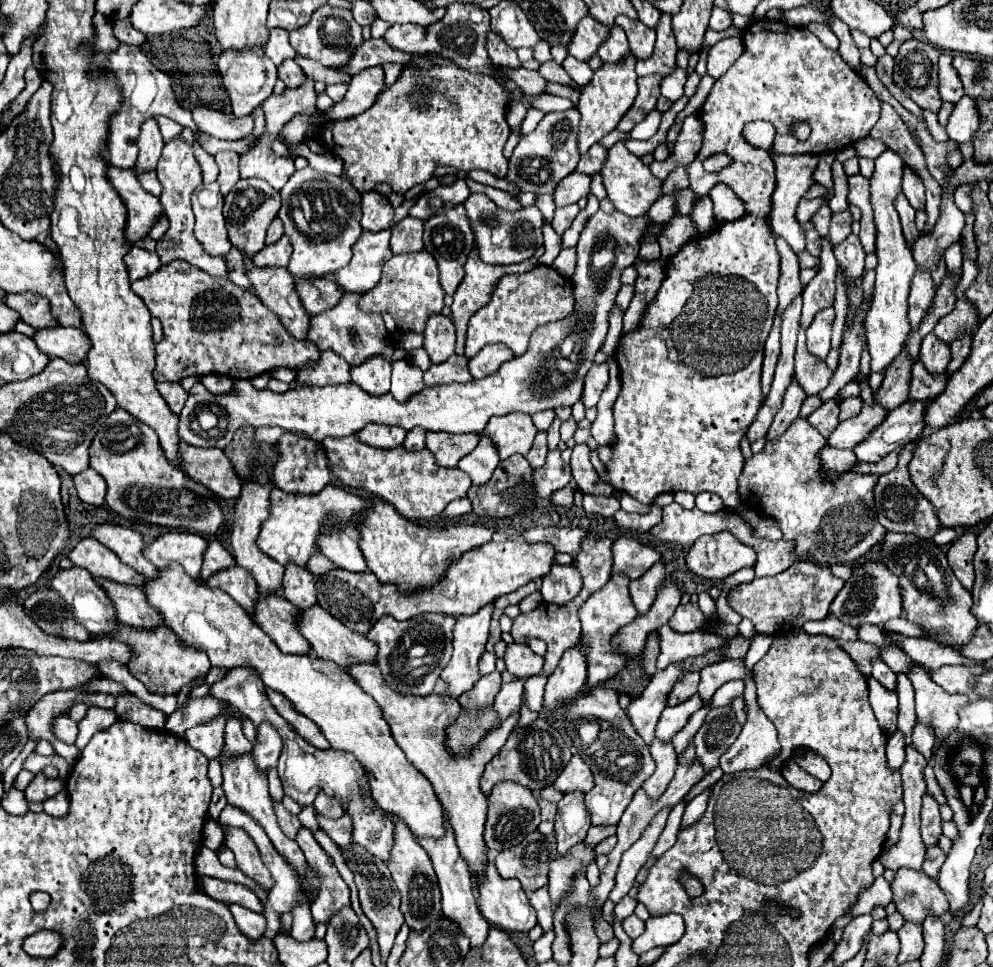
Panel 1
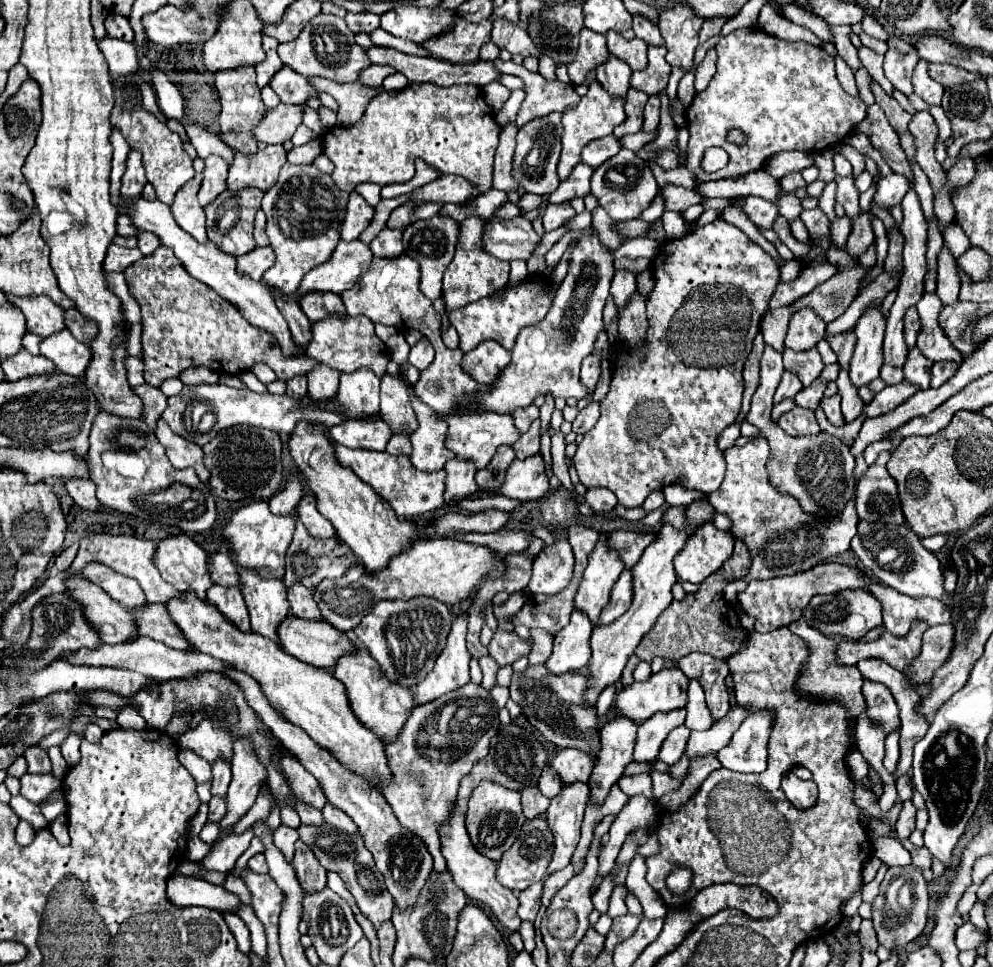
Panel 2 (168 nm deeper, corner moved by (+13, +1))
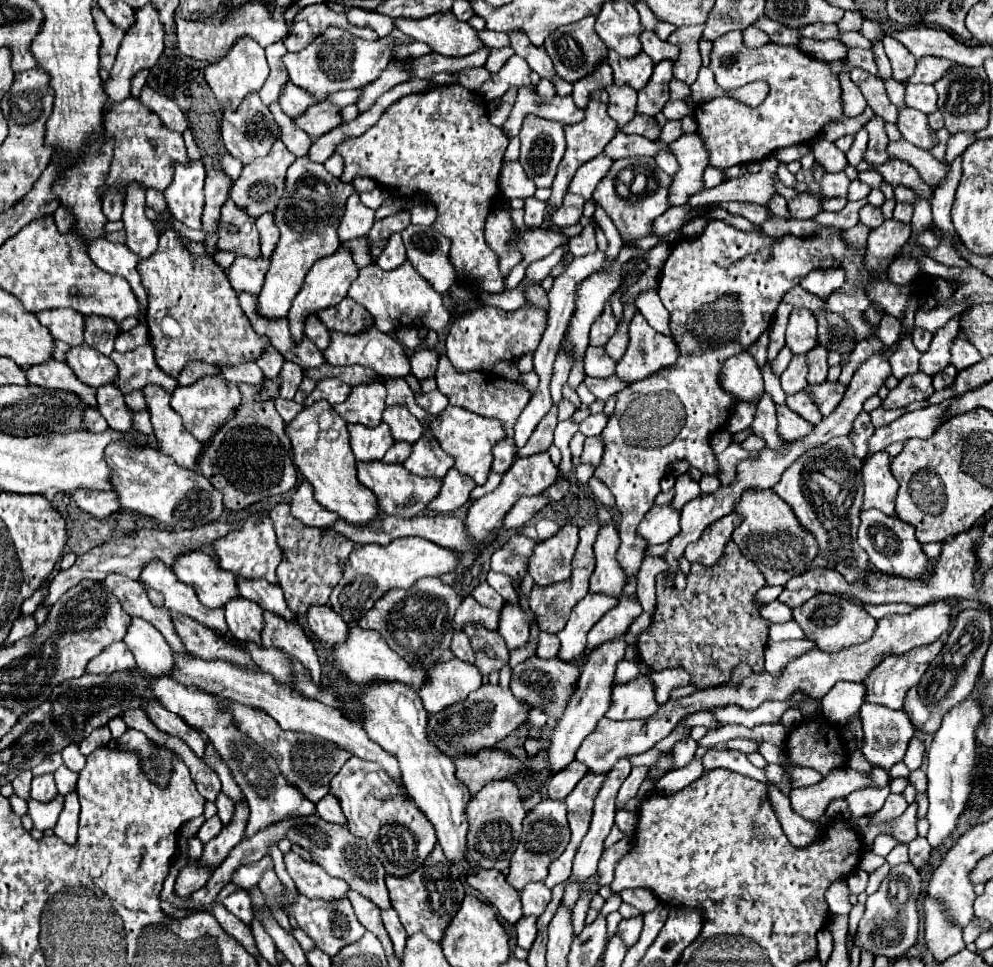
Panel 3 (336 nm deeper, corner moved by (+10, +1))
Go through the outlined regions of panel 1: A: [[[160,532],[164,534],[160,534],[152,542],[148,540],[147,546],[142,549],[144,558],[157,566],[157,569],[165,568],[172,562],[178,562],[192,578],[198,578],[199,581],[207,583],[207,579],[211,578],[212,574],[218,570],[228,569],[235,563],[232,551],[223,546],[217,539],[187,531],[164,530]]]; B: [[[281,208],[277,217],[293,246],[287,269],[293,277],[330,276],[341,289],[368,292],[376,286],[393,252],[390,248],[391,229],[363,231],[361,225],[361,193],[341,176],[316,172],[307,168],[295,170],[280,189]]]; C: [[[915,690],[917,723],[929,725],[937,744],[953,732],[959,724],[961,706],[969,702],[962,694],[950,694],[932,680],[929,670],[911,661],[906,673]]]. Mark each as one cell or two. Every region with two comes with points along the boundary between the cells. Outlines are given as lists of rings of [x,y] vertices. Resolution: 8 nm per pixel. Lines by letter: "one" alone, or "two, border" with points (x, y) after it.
A: two, border (210, 538), (202, 554), (198, 577)
B: two, border (363, 231), (352, 246), (352, 254), (348, 263), (338, 269), (332, 276)
C: one

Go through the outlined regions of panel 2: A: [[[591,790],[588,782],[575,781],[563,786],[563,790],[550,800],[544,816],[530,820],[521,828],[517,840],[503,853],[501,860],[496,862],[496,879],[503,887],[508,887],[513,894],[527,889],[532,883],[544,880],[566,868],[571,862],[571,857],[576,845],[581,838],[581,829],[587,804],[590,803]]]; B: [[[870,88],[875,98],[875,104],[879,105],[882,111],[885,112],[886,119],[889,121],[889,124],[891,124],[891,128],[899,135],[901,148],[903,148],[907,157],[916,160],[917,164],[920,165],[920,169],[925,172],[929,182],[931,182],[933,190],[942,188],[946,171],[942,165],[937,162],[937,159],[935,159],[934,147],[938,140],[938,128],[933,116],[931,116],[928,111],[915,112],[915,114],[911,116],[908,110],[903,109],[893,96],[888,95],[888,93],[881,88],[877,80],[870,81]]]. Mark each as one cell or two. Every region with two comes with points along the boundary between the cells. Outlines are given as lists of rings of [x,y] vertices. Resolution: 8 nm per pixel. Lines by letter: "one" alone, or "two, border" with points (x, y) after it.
A: two, border (544, 815), (553, 838), (553, 852), (546, 868), (546, 875)
B: two, border (912, 116), (907, 122), (907, 131), (911, 136), (911, 144), (915, 151), (913, 158)

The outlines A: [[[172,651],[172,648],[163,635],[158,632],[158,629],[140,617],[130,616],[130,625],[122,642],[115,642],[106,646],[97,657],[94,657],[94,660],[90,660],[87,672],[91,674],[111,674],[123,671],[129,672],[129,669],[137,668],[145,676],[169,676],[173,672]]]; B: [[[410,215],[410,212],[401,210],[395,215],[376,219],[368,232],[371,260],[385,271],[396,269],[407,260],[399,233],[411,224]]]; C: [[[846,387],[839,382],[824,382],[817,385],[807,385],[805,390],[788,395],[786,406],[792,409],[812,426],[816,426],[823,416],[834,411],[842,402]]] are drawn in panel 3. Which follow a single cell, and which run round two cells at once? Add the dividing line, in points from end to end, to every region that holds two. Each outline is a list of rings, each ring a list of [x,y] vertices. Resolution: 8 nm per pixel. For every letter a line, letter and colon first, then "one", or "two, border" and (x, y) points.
A: two, border (122, 643), (131, 652), (135, 667)
B: two, border (398, 234), (394, 232), (388, 238), (377, 254), (376, 260)
C: two, border (806, 389), (813, 403), (823, 415)

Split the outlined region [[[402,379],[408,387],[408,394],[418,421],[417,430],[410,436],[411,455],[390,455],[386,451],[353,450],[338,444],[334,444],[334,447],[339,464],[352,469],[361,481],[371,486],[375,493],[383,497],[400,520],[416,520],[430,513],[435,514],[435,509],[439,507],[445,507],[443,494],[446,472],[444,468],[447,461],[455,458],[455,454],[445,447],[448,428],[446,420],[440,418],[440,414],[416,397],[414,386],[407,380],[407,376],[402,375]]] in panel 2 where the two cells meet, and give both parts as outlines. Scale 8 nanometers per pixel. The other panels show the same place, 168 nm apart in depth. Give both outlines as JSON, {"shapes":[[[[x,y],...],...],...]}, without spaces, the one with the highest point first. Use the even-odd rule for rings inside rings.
{"shapes":[[[[402,375],[408,387],[408,394],[418,421],[418,427],[410,436],[412,453],[411,464],[423,472],[439,472],[444,470],[447,461],[455,458],[455,454],[445,447],[447,433],[446,420],[440,418],[429,405],[416,397],[414,386]]],[[[334,444],[337,460],[340,465],[349,467],[355,475],[371,486],[375,493],[383,497],[400,520],[416,520],[435,509],[445,507],[444,489],[446,472],[423,472],[415,469],[410,456],[390,455],[386,451],[353,450],[344,445]]]]}

